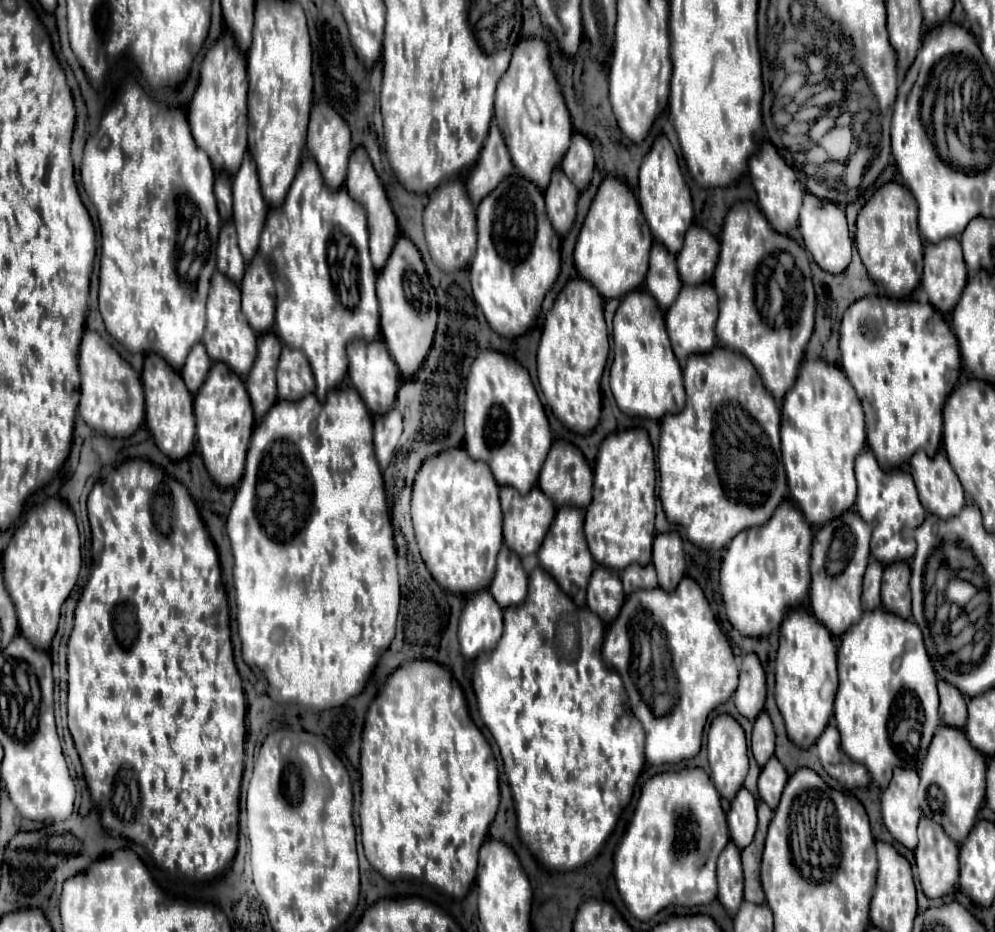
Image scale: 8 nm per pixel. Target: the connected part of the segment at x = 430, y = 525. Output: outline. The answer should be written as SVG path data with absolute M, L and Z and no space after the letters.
M449 449L445 453L439 453L435 457L429 457L417 477L415 477L415 485L413 485L413 497L411 497L411 515L413 515L413 525L415 525L415 537L417 537L417 545L419 545L419 551L421 551L421 557L429 569L429 573L433 575L433 579L443 587L447 589L449 593L455 593L455 595L475 595L477 591L485 591L489 587L489 583L493 581L493 575L495 575L495 559L497 559L497 553L503 545L503 539L501 539L501 523L503 523L503 517L501 517L501 505L499 505L499 485L489 469L487 463L477 463L473 461L463 449Z

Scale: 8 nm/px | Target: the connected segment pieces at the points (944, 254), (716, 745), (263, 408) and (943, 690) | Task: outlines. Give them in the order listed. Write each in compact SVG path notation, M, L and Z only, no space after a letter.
M943 239L941 243L925 247L925 267L921 287L929 297L929 303L949 313L967 283L967 269L957 239Z
M719 715L713 719L709 733L707 733L707 751L709 751L709 767L711 767L711 779L719 791L721 797L727 801L737 795L737 791L743 787L747 771L749 771L749 757L747 757L747 741L745 731L731 715Z
M273 333L261 335L255 365L245 379L247 393L251 397L251 405L257 421L261 421L269 411L269 407L273 407L273 403L277 401L275 369L277 369L279 355L281 355L279 339Z
M939 681L939 715L947 727L963 729L965 725L965 697L947 681Z

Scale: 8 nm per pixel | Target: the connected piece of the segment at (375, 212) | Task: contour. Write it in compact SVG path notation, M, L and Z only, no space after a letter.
M357 147L349 159L349 171L347 171L347 181L345 181L345 189L349 191L349 195L353 195L353 199L357 199L357 203L361 203L361 207L365 207L367 213L367 229L369 229L369 247L371 247L371 259L373 259L373 267L377 267L377 271L381 271L381 267L385 267L391 251L393 251L393 243L399 237L397 231L397 219L393 215L393 209L387 201L385 189L365 153L363 147Z

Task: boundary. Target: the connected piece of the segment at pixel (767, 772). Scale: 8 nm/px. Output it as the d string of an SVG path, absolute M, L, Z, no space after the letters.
M777 757L769 759L769 763L761 769L761 775L759 775L759 797L761 797L761 801L765 801L771 809L775 809L779 799L781 799L781 793L783 793L787 779L789 779L789 775L785 773L779 759Z

